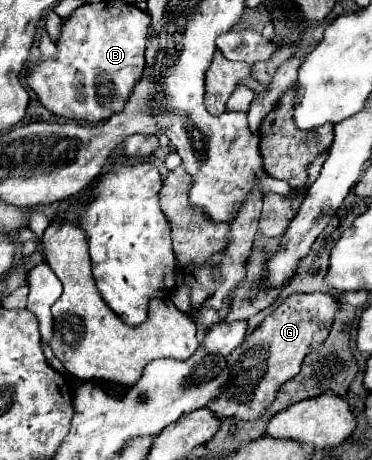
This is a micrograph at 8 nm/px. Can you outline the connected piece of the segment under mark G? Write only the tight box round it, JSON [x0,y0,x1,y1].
[206,293,336,419]

